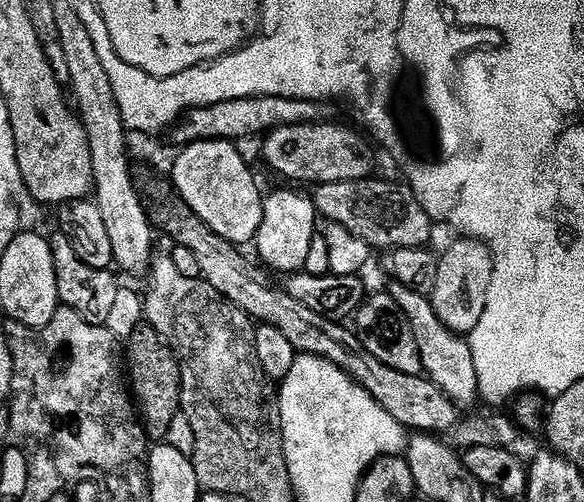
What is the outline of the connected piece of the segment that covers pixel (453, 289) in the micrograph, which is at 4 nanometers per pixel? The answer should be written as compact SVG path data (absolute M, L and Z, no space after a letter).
M455 239L451 246L439 257L437 267L437 287L433 287L430 299L433 303L433 311L437 311L437 319L449 327L449 331L460 335L469 335L481 323L481 315L485 315L485 299L489 295L489 287L493 279L493 259L491 251L481 241L470 239Z

